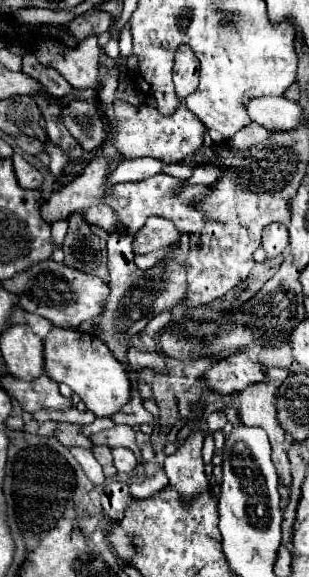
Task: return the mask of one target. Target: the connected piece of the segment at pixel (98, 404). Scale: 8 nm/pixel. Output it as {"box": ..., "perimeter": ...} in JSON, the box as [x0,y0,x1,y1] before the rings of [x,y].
{"box":[43,326,131,416],"perimeter":[[[53,326],[43,338],[45,344],[45,374],[57,384],[67,384],[95,416],[113,416],[123,404],[129,402],[131,386],[125,366],[113,358],[107,346],[89,332],[65,330]]]}

